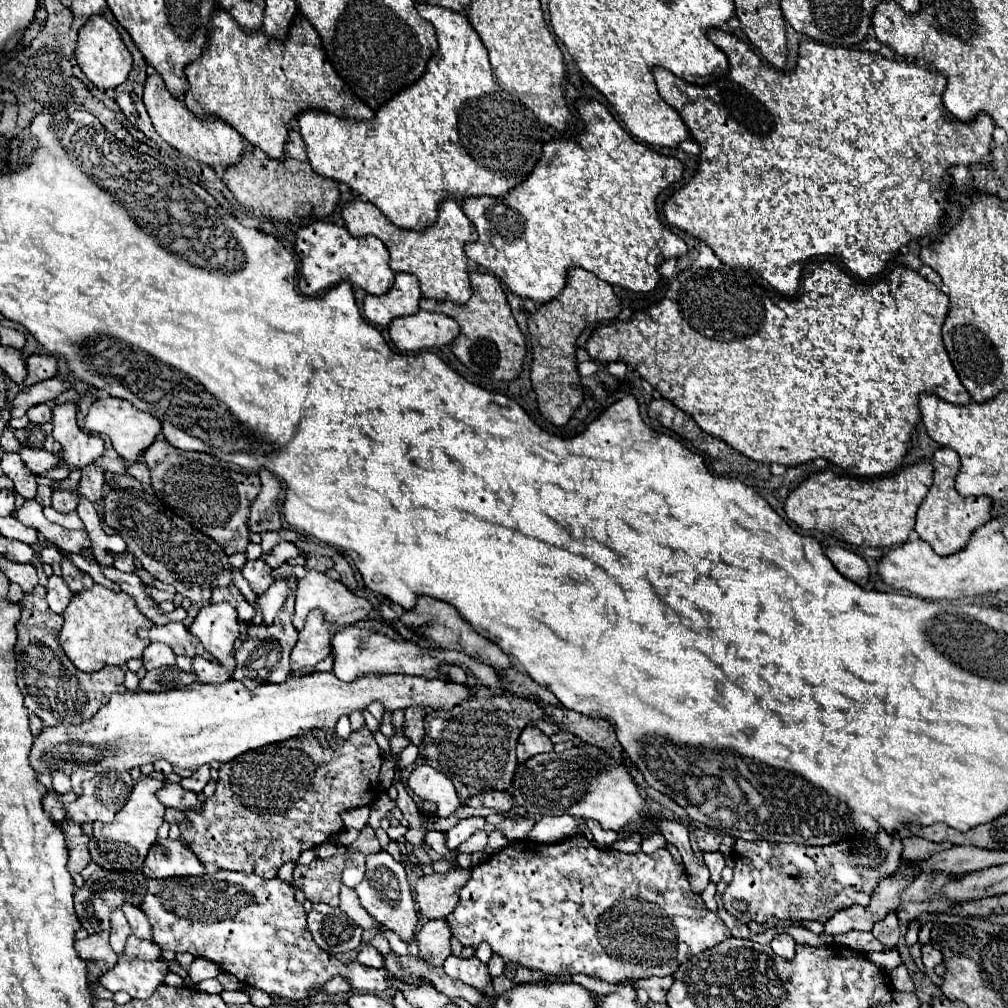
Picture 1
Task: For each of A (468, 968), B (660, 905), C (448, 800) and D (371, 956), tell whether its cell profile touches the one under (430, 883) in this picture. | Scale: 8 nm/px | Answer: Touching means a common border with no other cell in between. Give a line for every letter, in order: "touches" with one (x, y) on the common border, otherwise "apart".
A: apart
B: touches (458, 894)
C: apart
D: apart

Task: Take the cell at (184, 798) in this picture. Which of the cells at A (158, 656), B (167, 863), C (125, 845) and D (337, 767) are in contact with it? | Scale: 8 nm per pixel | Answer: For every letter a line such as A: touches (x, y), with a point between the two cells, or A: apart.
A: apart
B: apart
C: touches (157, 797)
D: touches (194, 808)

